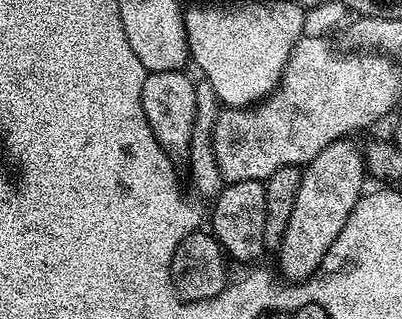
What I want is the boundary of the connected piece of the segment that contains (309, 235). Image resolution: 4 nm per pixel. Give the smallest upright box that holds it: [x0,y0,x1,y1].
[279,136,366,283]

